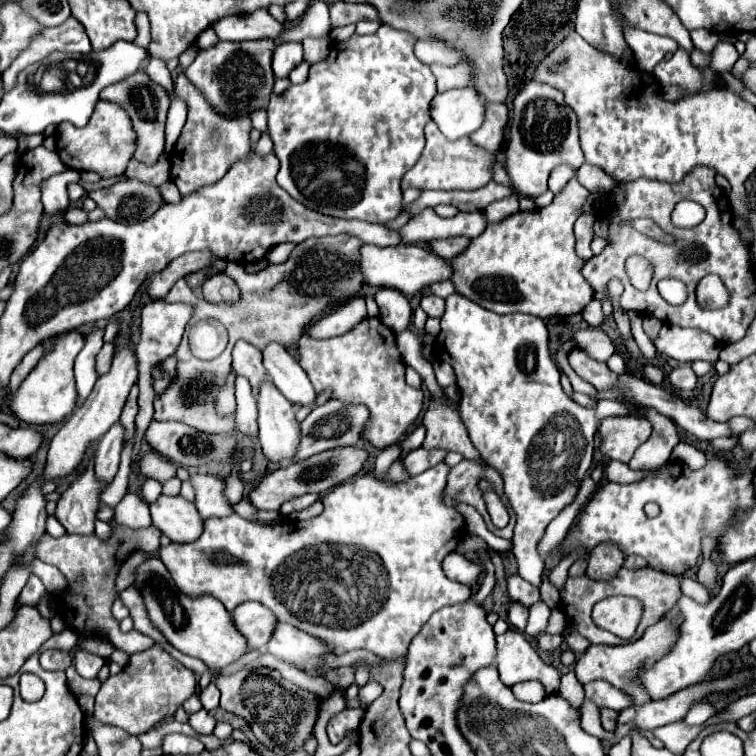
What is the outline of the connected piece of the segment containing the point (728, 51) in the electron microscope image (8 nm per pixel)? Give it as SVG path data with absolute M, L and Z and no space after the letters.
M720 41L720 43L716 45L716 49L712 51L710 67L716 69L718 73L728 73L728 71L732 71L734 63L738 61L738 57L740 57L740 55L738 55L738 51L736 51L736 47L734 47L732 43Z

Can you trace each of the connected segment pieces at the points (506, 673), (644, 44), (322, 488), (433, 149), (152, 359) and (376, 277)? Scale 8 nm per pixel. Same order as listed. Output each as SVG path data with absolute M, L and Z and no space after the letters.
M508 629L504 635L496 637L496 645L498 645L496 661L502 683L512 687L516 683L536 679L542 681L548 695L558 691L560 681L558 669L546 665L540 659L540 655L536 653L536 649L532 647L532 643L524 633Z
M622 19L622 25L624 25L624 37L634 51L636 67L640 71L654 73L654 67L666 57L666 53L674 53L678 47L674 39L668 39L662 35L652 35L642 29L634 29L624 19Z
M340 447L340 449L332 449L332 451L324 451L318 455L312 455L310 459L292 463L288 467L280 467L274 473L266 475L262 479L262 483L250 493L250 501L258 507L258 509L280 509L280 505L284 501L290 501L292 497L300 497L306 493L326 493L328 489L344 483L346 479L354 477L366 463L368 459L368 451L364 451L362 447Z
M430 121L426 125L426 147L418 163L404 175L402 189L418 187L418 189L480 189L492 181L492 169L496 163L496 155L486 153L486 149L474 145L468 137L458 141L448 141L438 125Z
M152 301L148 305L144 305L142 309L142 335L140 335L140 343L136 345L136 355L138 355L138 369L140 369L140 377L138 377L138 387L140 387L140 397L138 397L138 415L136 415L136 435L134 435L134 449L132 449L132 471L136 471L136 461L138 461L138 451L140 451L140 441L144 437L144 431L148 429L154 409L152 409L152 401L154 401L154 389L152 389L152 377L150 371L154 365L158 365L162 359L170 357L176 353L182 335L184 335L184 325L190 321L192 315L192 307L190 305L182 305L182 303L166 303L166 301Z
M364 245L362 247L362 263L360 269L364 273L366 283L376 287L392 287L402 291L404 295L416 295L430 285L448 281L452 277L452 267L448 259L442 259L440 255L432 253L430 249L418 247L418 245L398 245L398 247L376 247L376 245Z

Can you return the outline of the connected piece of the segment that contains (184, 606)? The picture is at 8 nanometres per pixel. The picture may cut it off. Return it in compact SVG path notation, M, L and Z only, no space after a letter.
M150 557L146 563L142 563L138 567L134 585L144 595L152 623L166 635L166 639L172 643L172 647L176 647L180 653L196 657L196 659L204 661L208 667L222 671L228 665L232 665L234 661L238 661L244 653L250 651L244 635L236 629L236 625L232 621L232 613L226 611L224 605L210 595L204 595L198 599L190 599L190 597L182 595L176 589L168 569L164 567L164 563L158 557Z

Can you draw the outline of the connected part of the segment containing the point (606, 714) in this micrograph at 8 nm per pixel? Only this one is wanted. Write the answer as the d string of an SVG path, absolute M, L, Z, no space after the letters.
M602 709L602 727L606 731L614 731L616 729L616 721L618 721L618 711Z

